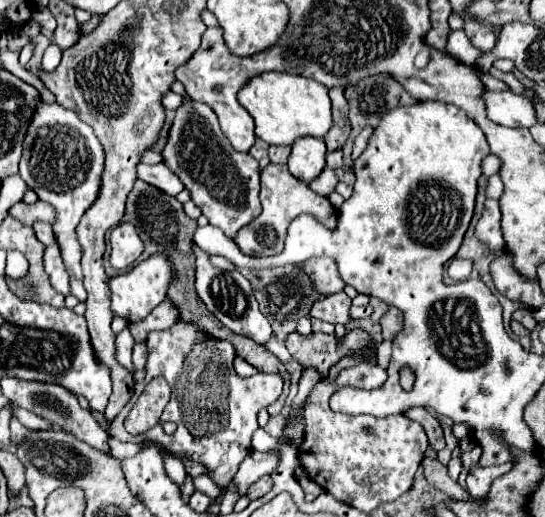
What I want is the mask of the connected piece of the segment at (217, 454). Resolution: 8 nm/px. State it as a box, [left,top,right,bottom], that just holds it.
[129,322,283,488]

